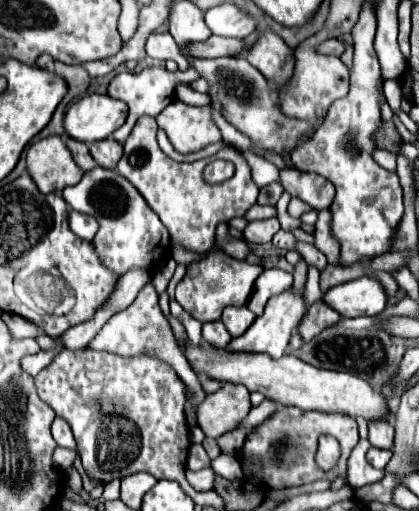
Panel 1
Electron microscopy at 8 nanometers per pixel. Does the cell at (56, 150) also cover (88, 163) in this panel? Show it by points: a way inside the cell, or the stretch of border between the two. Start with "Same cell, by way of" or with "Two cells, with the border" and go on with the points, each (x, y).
Two cells, with the border (61, 135), (68, 150), (72, 153), (76, 164), (85, 173)

